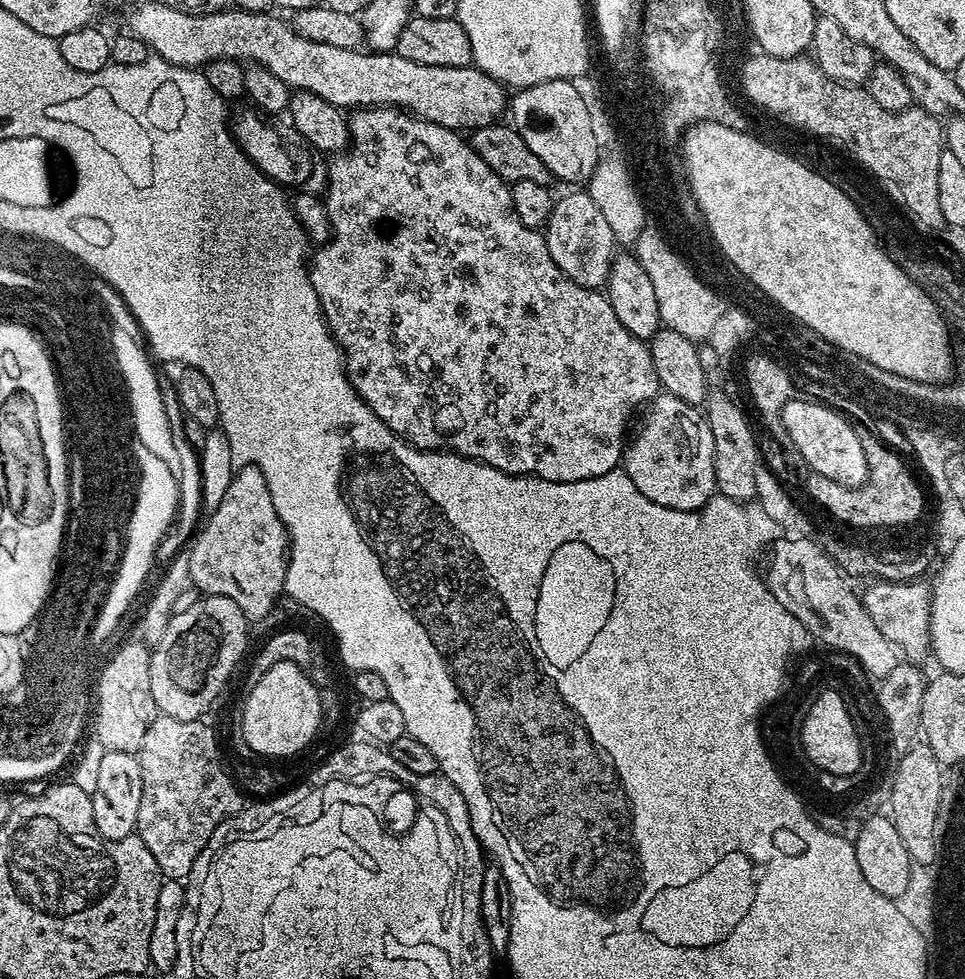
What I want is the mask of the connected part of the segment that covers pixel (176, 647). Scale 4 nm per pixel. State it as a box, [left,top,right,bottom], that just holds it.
[150,595,250,720]

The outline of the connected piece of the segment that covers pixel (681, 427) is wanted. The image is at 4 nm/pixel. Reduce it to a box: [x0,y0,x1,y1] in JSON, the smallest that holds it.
[622,394,717,512]

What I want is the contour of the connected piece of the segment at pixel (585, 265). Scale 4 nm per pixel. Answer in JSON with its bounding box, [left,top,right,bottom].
[544,190,618,289]

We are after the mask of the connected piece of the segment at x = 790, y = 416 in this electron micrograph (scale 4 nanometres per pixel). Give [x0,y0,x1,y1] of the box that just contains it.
[781,398,868,488]

